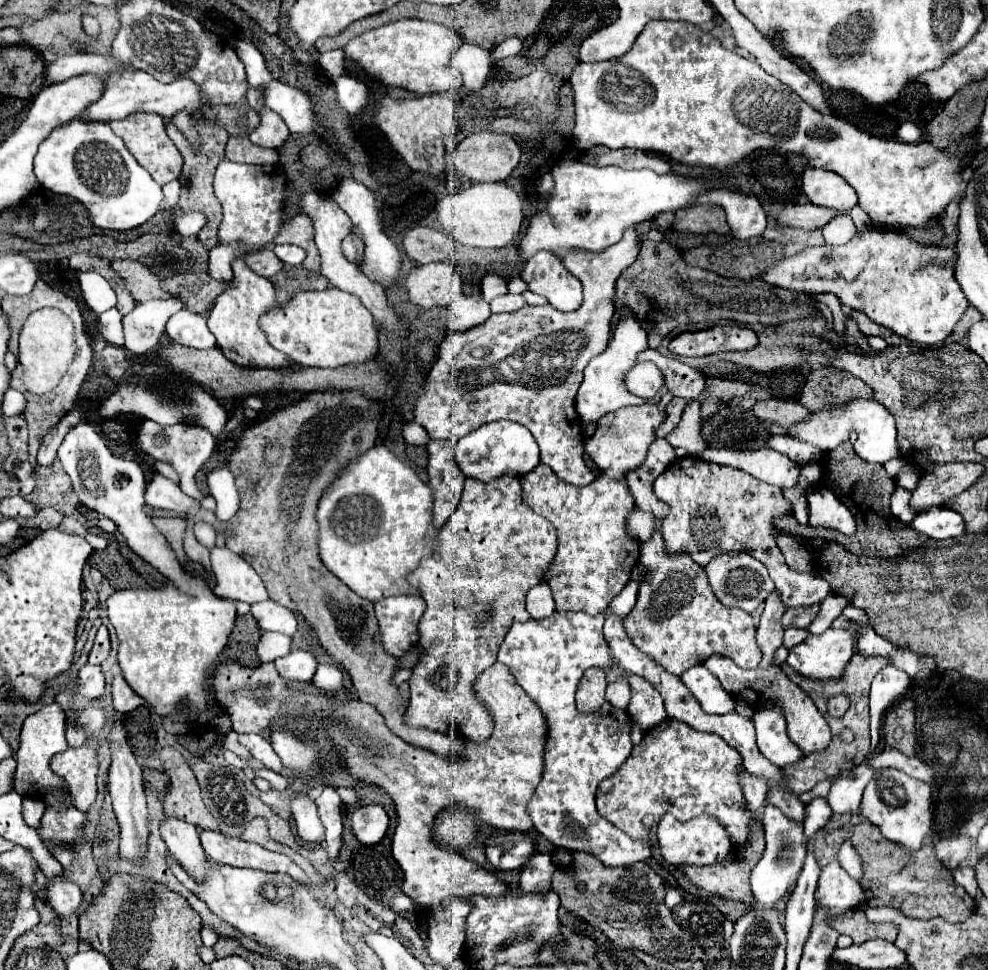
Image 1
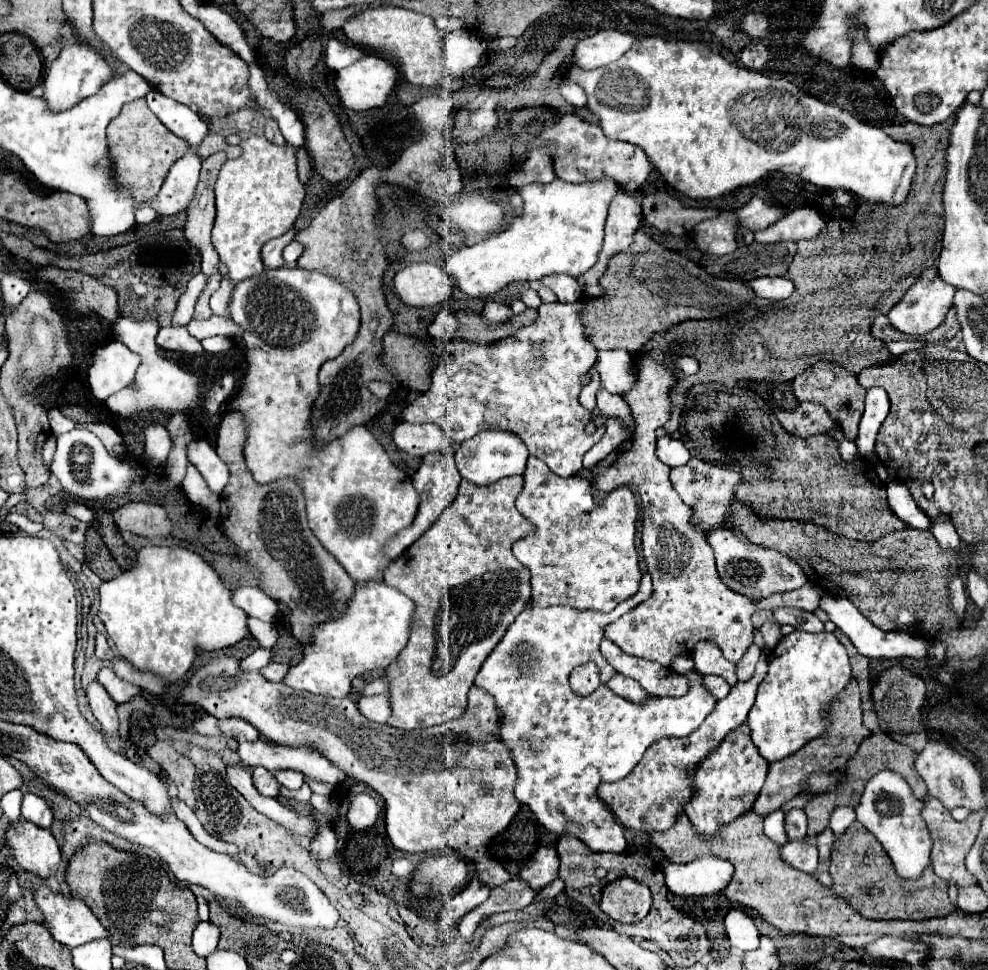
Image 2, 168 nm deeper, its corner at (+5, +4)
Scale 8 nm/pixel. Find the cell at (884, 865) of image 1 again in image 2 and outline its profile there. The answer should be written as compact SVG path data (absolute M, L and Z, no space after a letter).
M854 821L842 837L834 839L830 853L830 869L832 875L832 891L838 897L844 897L848 905L852 905L860 915L868 919L932 919L944 917L952 913L952 905L948 899L948 881L936 877L932 867L924 871L924 875L916 881L904 881L894 873L892 861L882 849L880 841L866 831L860 821Z

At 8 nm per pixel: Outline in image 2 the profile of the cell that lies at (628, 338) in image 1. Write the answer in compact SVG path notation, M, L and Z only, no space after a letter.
M594 375L592 383L586 385L586 387L582 389L582 393L580 393L580 403L582 403L586 409L590 409L590 411L596 409L596 391L598 391L598 389L600 389L600 379L598 379L598 375Z

